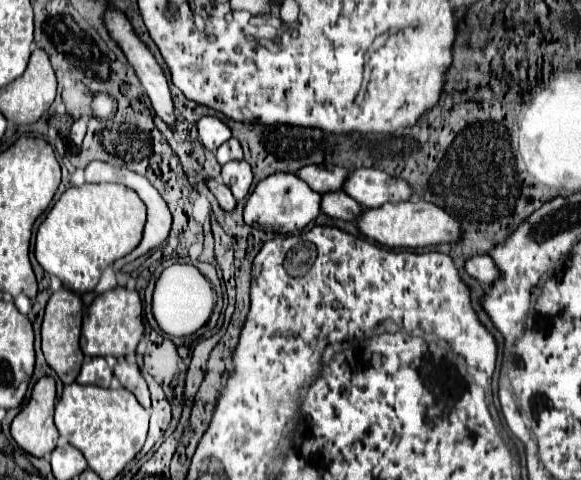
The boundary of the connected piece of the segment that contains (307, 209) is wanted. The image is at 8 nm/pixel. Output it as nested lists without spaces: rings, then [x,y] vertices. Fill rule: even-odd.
[[[277,172],[267,176],[255,186],[255,190],[251,192],[245,204],[243,216],[245,222],[253,228],[277,232],[277,234],[289,234],[295,230],[303,230],[311,220],[319,216],[319,202],[321,202],[321,194],[313,192],[303,180],[299,180],[293,174]]]

